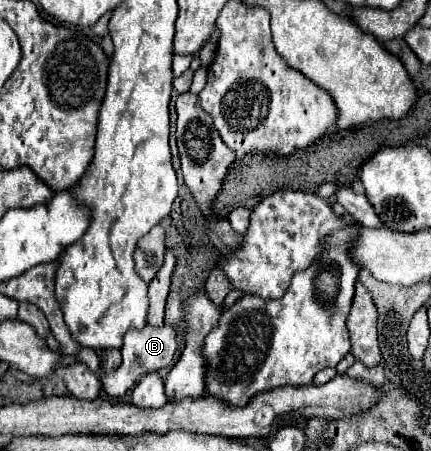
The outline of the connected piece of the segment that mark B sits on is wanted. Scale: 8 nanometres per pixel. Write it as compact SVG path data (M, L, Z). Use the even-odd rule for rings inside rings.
M145 324L141 330L129 330L125 334L125 344L123 344L123 364L121 364L121 368L117 368L117 372L109 372L109 374L101 372L97 354L91 348L81 348L77 352L77 360L81 364L87 364L91 370L95 370L101 376L103 390L109 396L123 396L129 388L133 388L137 384L137 380L141 376L145 376L149 372L157 372L161 368L167 368L173 362L175 350L177 350L177 340L175 338L177 338L177 332L171 326L151 326L151 324Z

